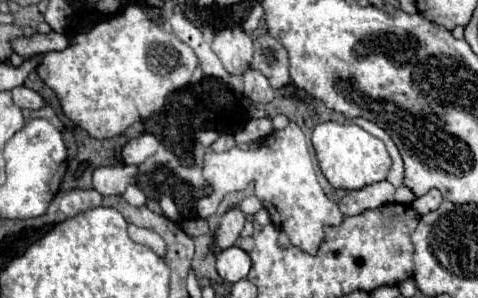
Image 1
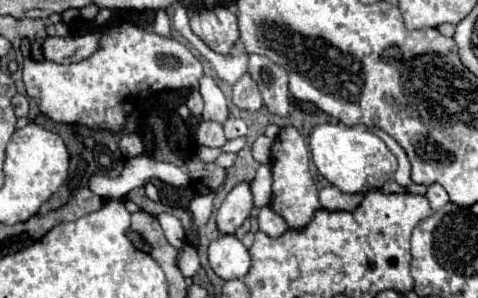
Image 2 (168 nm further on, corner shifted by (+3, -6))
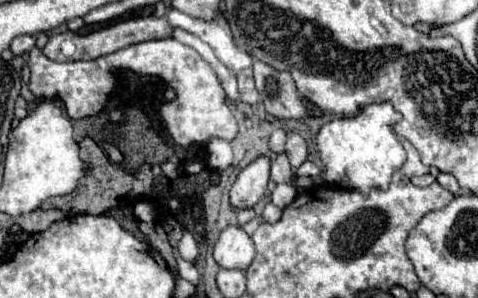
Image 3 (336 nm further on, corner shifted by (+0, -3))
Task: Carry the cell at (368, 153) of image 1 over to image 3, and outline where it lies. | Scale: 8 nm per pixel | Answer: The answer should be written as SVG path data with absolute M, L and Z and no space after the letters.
M380 103L364 107L356 117L342 117L326 123L316 137L316 147L326 167L326 181L342 189L360 191L362 195L374 187L386 189L390 185L392 173L406 161L406 151L392 131L392 125L398 119L400 115L390 103Z

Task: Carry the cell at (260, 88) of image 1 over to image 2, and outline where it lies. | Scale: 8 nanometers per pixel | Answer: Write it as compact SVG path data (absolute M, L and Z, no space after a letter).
M243 74L235 86L233 86L233 104L239 106L241 110L259 110L263 106L263 98L261 92L255 84L255 80L249 74Z

